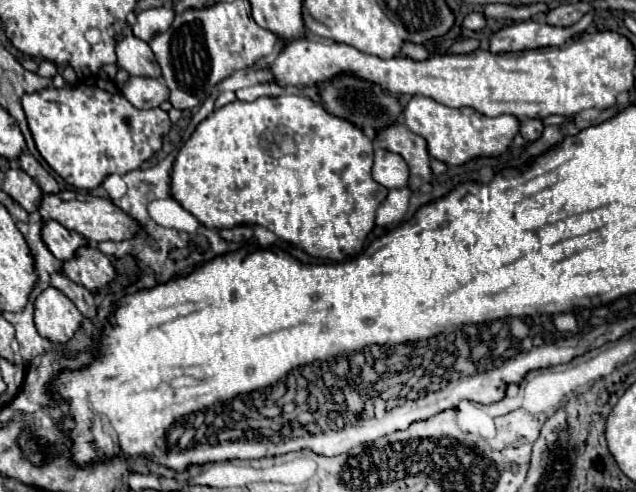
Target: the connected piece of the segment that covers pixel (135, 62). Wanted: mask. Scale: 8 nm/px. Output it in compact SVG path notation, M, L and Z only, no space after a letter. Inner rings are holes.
M125 36L115 50L117 50L117 62L103 65L99 71L101 78L114 79L119 69L127 70L131 76L161 78L159 64L155 62L155 56L151 54L147 42L139 40L137 36Z

